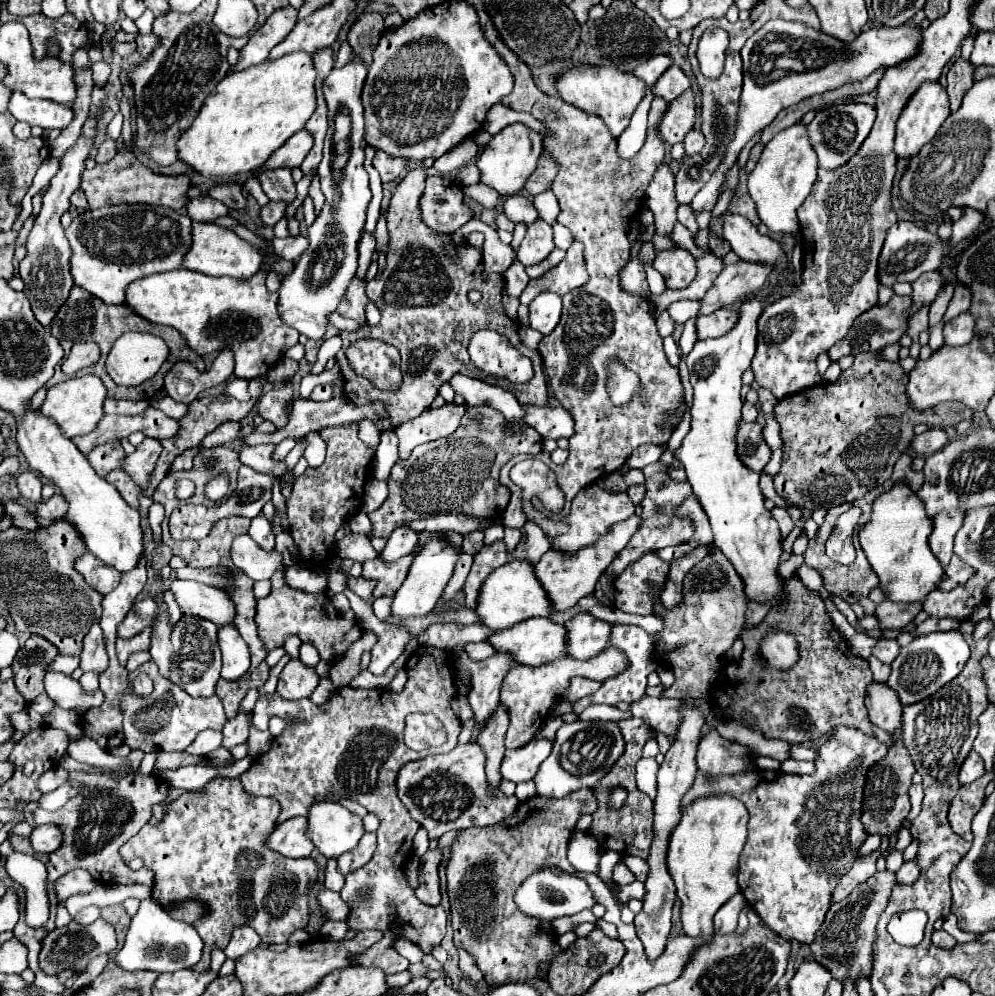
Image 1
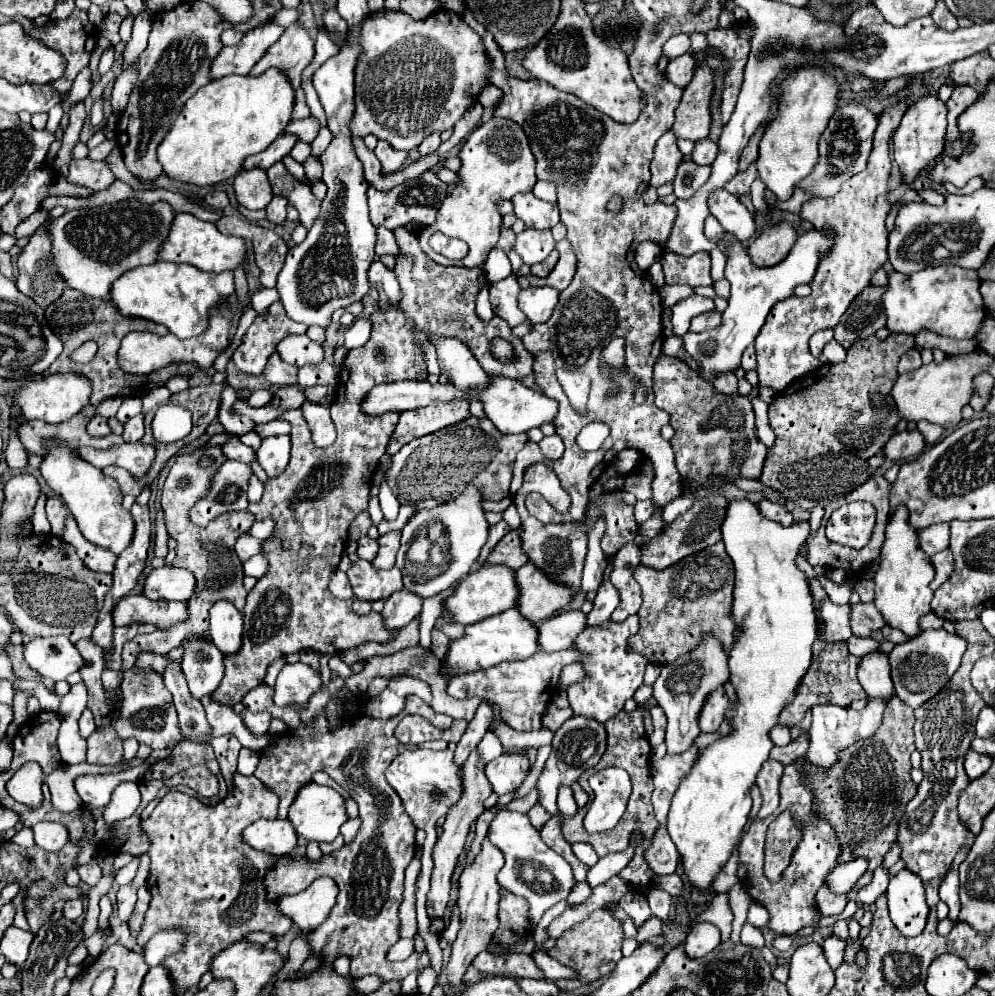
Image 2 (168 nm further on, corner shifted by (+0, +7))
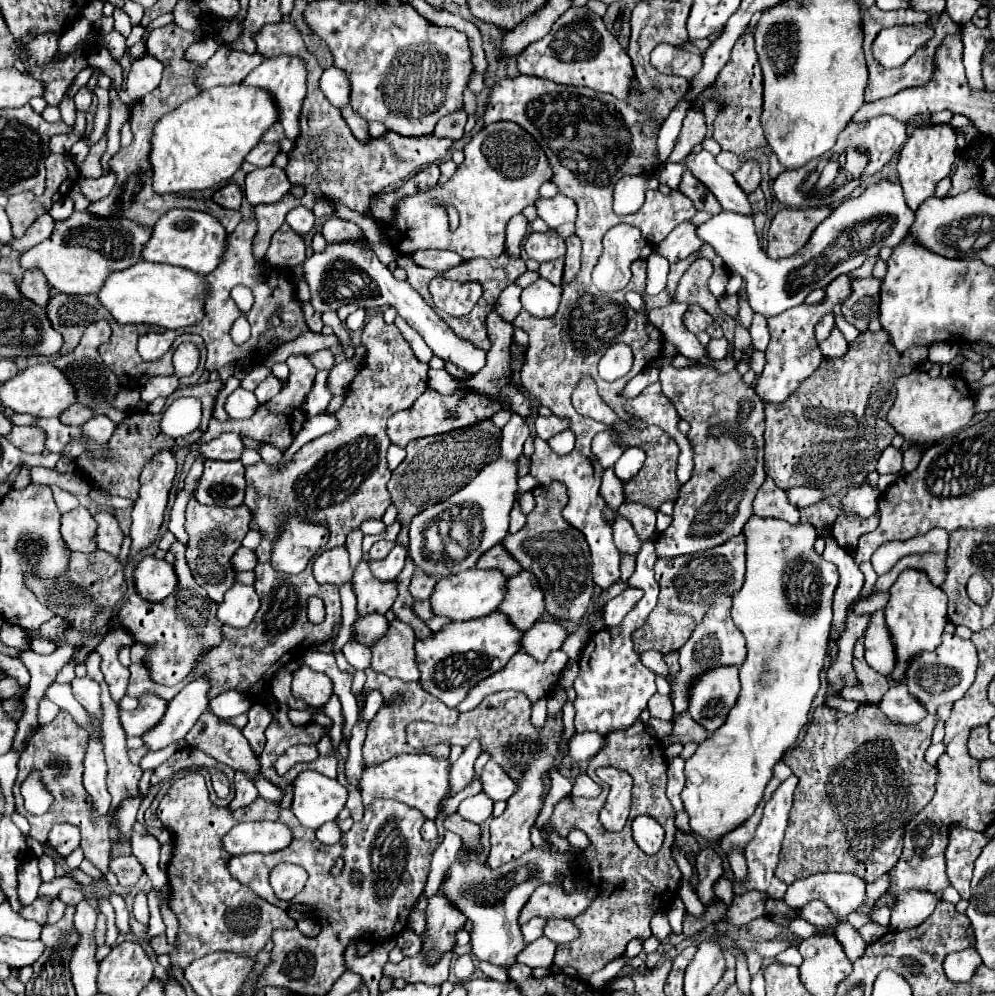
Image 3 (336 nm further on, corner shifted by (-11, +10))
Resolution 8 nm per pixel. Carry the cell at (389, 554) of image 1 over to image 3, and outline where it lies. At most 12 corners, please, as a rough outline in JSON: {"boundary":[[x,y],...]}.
{"boundary":[[397,544],[387,558],[369,562],[381,582],[395,580],[407,550]]}

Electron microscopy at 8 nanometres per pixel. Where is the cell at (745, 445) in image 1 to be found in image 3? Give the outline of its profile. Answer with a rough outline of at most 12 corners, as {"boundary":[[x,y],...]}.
{"boundary":[[661,368],[695,470],[657,556],[725,544],[765,480],[763,400],[737,370]]}

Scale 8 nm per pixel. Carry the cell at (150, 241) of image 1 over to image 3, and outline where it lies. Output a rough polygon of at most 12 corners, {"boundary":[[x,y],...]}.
{"boundary":[[73,212],[25,250],[63,294],[97,294],[151,228]]}

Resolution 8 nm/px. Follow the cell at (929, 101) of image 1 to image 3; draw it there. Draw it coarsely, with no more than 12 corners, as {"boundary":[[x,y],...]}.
{"boundary":[[949,124],[915,128],[897,172],[913,212],[957,158]]}

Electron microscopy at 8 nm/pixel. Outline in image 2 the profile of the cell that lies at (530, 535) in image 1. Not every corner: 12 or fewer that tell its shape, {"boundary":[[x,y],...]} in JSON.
{"boundary":[[520,529],[508,531],[486,565],[518,569],[528,559],[520,549]]}

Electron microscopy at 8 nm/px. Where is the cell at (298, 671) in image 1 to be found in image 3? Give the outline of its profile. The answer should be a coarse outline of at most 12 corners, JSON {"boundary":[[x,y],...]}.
{"boundary":[[309,666],[293,672],[291,694],[321,708],[333,682]]}

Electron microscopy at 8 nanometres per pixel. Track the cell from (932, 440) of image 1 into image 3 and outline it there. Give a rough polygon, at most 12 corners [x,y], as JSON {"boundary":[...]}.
{"boundary":[[889,446],[877,462],[877,474],[897,474],[903,454]]}

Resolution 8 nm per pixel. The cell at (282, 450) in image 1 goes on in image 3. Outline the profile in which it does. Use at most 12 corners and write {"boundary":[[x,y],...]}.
{"boundary":[[269,444],[259,448],[259,456],[267,464],[281,460],[283,452]]}

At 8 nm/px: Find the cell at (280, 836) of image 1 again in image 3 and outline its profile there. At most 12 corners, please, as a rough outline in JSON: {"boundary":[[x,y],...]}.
{"boundary":[[245,822],[221,844],[231,856],[289,846],[281,822]]}

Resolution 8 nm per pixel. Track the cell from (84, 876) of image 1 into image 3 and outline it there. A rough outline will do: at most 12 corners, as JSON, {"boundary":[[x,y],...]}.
{"boundary":[[135,856],[111,860],[121,886],[135,886],[145,874]]}

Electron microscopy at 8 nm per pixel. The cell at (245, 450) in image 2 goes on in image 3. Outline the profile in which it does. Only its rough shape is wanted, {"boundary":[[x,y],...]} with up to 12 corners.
{"boundary":[[225,432],[201,444],[207,460],[239,460],[239,434]]}

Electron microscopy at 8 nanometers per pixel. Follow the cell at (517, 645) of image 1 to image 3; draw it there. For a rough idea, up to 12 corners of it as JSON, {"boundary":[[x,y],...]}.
{"boundary":[[493,612],[415,642],[423,690],[449,708],[521,650]]}

